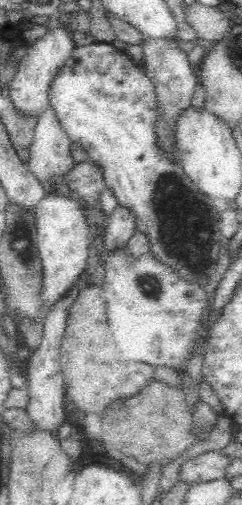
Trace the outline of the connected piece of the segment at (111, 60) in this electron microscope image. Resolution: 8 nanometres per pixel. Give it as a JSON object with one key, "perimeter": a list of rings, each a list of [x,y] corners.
{"perimeter":[[[94,41],[91,44],[83,45],[80,47],[74,47],[71,55],[63,63],[61,69],[53,75],[49,85],[49,101],[50,107],[53,108],[57,121],[61,124],[63,131],[70,137],[72,143],[80,143],[88,153],[88,159],[94,161],[97,165],[102,167],[104,173],[104,180],[106,187],[111,187],[114,191],[117,201],[121,205],[129,205],[134,211],[134,214],[138,217],[136,221],[136,227],[139,232],[147,233],[149,236],[150,250],[154,251],[157,259],[164,260],[165,263],[171,263],[172,267],[176,268],[185,279],[191,279],[192,281],[200,281],[204,276],[208,276],[211,270],[217,265],[217,258],[221,253],[221,239],[220,227],[219,227],[219,215],[220,209],[216,203],[214,203],[209,196],[201,193],[197,186],[193,183],[193,180],[184,172],[184,169],[177,165],[175,162],[171,162],[159,148],[157,148],[157,138],[155,138],[155,115],[157,115],[157,101],[154,91],[154,84],[144,74],[141,69],[135,64],[133,59],[124,51],[115,48],[112,43],[97,42]]]}

